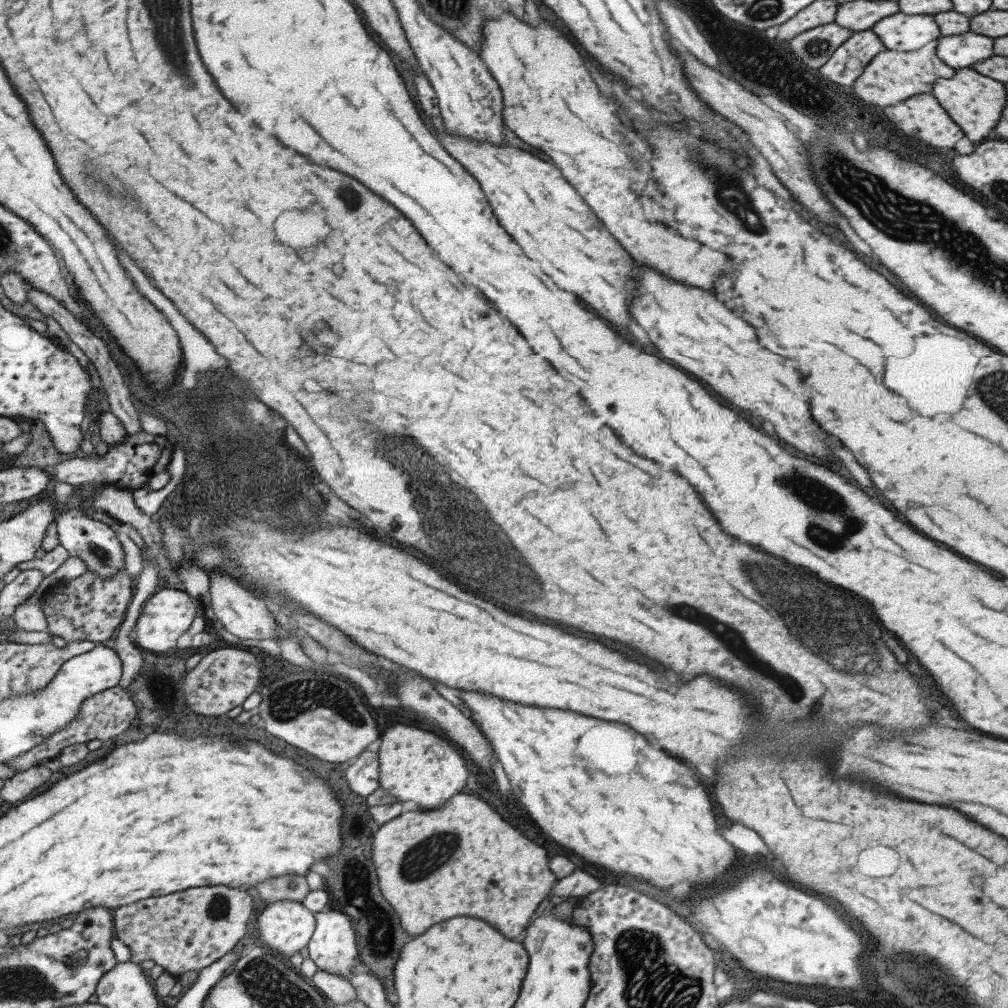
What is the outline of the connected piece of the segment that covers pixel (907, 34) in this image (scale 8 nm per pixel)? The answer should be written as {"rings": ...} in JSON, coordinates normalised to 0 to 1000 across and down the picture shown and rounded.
{"rings":[[[894,11],[874,17],[866,24],[866,34],[876,42],[880,50],[910,50],[922,40],[932,36],[931,26],[926,22],[926,16],[921,14],[901,15]]]}

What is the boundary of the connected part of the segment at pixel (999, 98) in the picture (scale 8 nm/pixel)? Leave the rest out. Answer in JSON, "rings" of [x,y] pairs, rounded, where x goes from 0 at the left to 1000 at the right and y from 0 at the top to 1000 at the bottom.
{"rings":[[[953,67],[949,69],[943,79],[941,77],[930,77],[926,81],[924,93],[928,95],[928,99],[932,101],[932,105],[936,105],[936,109],[939,111],[939,115],[955,129],[955,133],[967,141],[967,139],[975,139],[981,129],[989,123],[993,107],[997,103],[997,89],[995,83],[991,83],[989,79],[983,79],[979,75],[973,75],[969,71],[965,71],[963,67]]]}

